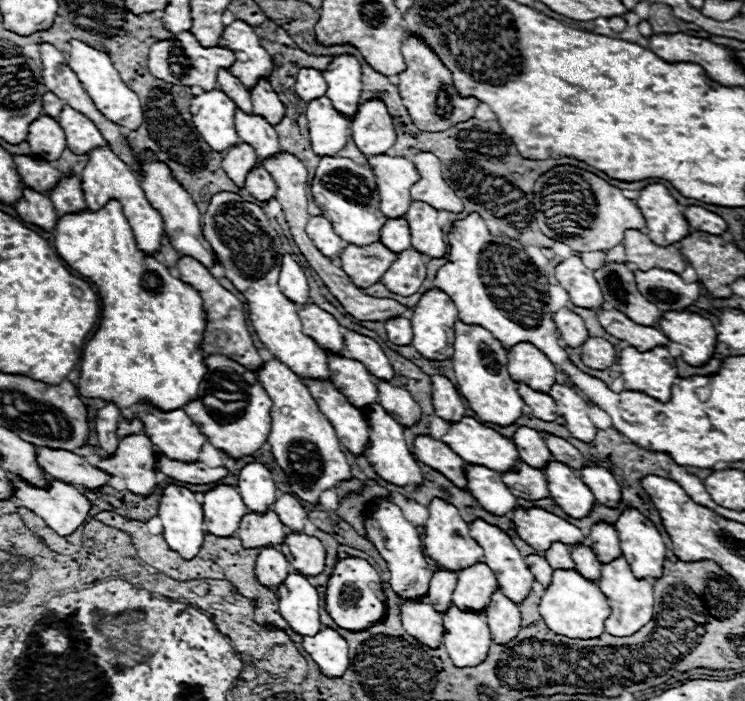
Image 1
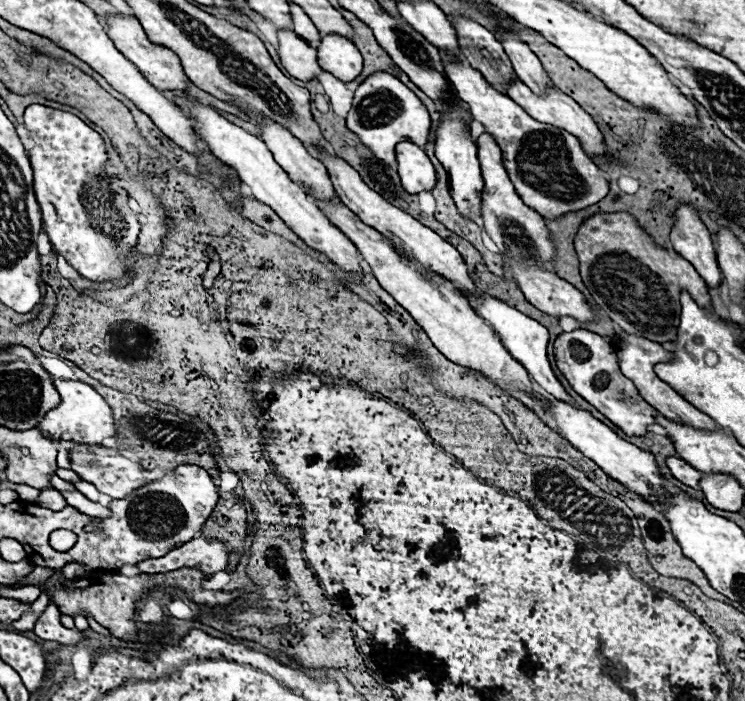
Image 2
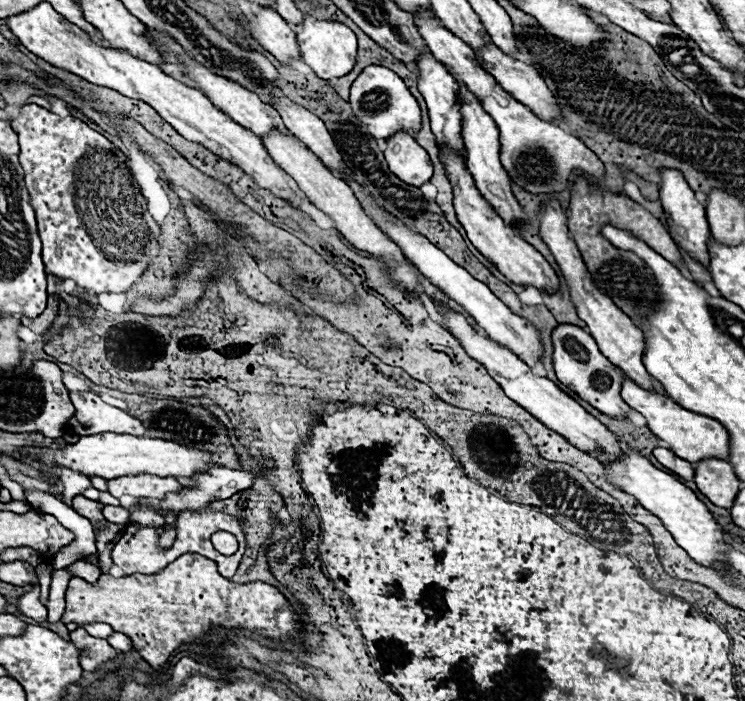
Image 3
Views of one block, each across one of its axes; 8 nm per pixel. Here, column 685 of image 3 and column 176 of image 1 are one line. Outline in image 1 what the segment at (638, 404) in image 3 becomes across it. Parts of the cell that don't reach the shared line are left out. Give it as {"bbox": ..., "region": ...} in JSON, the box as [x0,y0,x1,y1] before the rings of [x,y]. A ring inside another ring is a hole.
{"bbox":[138,402,204,460],"region":[[[140,402],[148,416],[138,416],[144,422],[144,434],[152,440],[156,450],[172,460],[198,460],[204,444],[204,434],[186,416],[184,410],[158,410],[148,402]]]}

